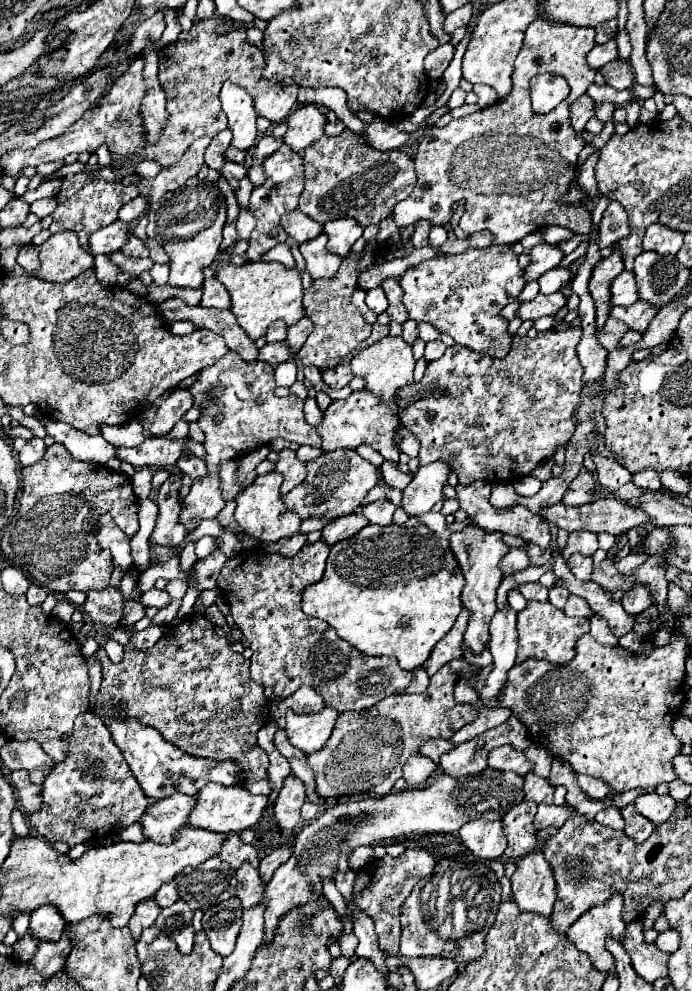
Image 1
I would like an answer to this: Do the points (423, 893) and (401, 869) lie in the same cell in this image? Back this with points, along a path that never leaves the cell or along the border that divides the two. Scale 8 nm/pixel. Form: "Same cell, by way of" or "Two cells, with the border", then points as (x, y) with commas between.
Two cells, with the border (399, 956), (401, 907), (411, 896), (413, 889), (425, 877), (434, 873), (438, 860)

